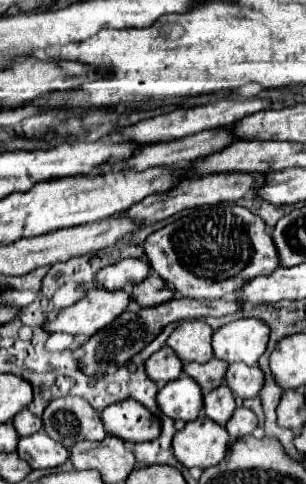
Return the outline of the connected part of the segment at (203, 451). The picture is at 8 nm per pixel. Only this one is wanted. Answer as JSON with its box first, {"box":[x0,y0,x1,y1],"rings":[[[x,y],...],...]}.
{"box":[173,415,229,467],"rings":[[[205,415],[187,423],[173,437],[173,453],[185,467],[213,467],[225,459],[227,449],[229,433]]]}

